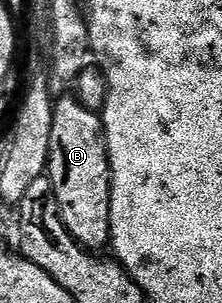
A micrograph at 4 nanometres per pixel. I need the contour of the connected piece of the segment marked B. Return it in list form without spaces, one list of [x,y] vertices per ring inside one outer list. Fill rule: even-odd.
[[[61,95],[53,106],[51,151],[47,176],[61,208],[61,222],[84,249],[101,251],[110,244],[111,167],[105,122],[98,114],[81,105],[73,95]]]

